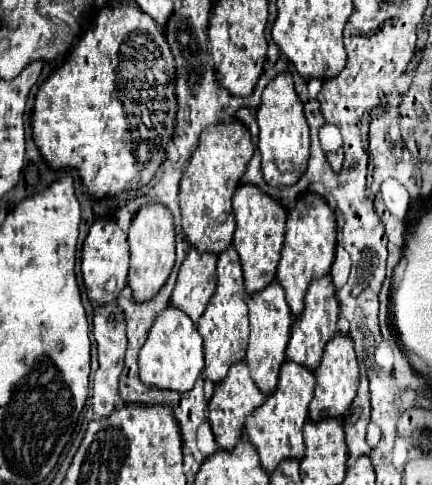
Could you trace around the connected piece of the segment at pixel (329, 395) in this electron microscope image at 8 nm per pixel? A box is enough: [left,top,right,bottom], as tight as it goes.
[310,333,358,421]

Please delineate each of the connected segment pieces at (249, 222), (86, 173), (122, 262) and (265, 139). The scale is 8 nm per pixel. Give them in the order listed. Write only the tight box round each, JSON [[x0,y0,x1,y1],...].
[[232,183,286,293],[32,4,176,199],[82,219,130,303],[256,71,310,185]]

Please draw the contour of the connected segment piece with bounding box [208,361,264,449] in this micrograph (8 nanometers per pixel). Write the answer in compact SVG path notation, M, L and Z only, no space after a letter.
M246 361L234 363L228 375L222 379L222 383L216 383L214 395L208 401L208 421L212 425L220 449L234 449L234 445L242 437L246 415L250 415L262 401L264 401L264 393L258 391L258 385L250 379L250 367L246 365Z

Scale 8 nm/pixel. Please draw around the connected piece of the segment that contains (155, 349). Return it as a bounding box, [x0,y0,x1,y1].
[138,305,204,393]

